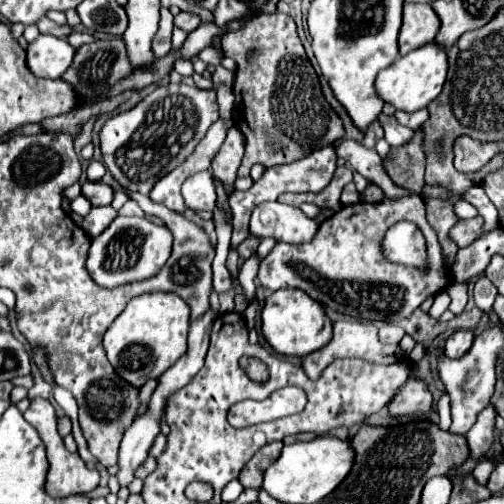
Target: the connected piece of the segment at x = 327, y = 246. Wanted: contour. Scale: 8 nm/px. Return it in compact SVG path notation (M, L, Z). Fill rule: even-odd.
M407 195L399 199L383 199L381 203L363 201L341 207L333 217L319 225L311 243L277 243L261 261L257 281L269 291L285 287L301 289L321 305L361 321L399 323L407 319L427 297L441 293L451 283L451 275L445 265L443 249L437 241L437 233L433 233L433 227L425 217L423 199L419 195ZM399 219L413 221L423 231L431 259L431 269L427 273L387 263L381 257L379 241L387 227Z

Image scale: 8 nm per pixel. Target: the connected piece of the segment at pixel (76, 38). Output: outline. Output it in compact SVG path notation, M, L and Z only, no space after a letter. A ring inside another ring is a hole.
M73 31L71 35L69 35L69 43L77 49L77 47L81 47L83 43L91 43L91 41L97 41L97 37L93 35L93 33L85 33L85 31Z

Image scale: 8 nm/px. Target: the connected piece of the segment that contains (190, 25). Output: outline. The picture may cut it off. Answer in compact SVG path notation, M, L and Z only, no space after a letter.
M179 13L179 15L175 17L175 27L183 29L183 31L187 31L187 33L191 33L193 29L197 29L199 23L201 23L199 17L193 15L193 13Z

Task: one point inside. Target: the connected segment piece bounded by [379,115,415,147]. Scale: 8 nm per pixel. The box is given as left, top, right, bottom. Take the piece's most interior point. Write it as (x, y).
(396, 135)

